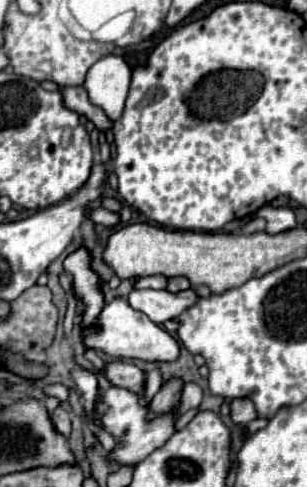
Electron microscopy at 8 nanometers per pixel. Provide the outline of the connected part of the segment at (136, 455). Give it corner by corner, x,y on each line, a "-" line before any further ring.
108,388
102,396
96,398
98,412
102,414
102,424
116,438
116,448
110,452
114,464
138,464
156,448
160,448
174,434
174,412
160,416
156,420
146,420
146,408
138,406
138,398
144,392
128,392
124,388

